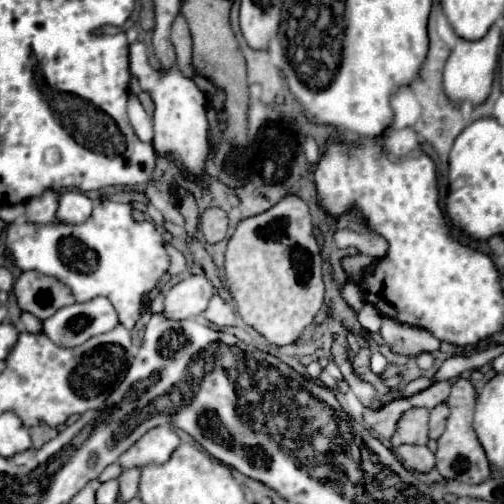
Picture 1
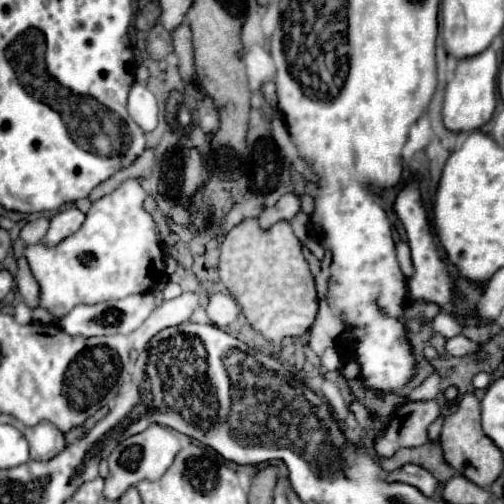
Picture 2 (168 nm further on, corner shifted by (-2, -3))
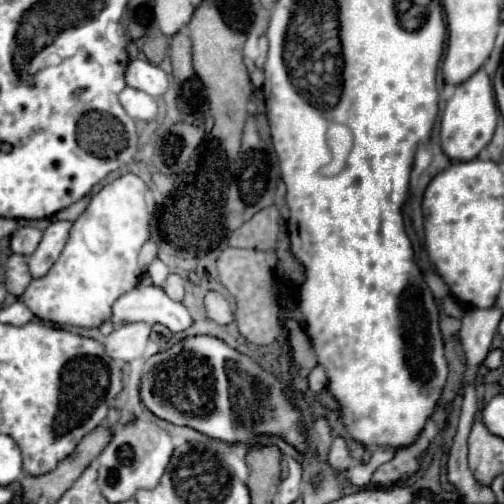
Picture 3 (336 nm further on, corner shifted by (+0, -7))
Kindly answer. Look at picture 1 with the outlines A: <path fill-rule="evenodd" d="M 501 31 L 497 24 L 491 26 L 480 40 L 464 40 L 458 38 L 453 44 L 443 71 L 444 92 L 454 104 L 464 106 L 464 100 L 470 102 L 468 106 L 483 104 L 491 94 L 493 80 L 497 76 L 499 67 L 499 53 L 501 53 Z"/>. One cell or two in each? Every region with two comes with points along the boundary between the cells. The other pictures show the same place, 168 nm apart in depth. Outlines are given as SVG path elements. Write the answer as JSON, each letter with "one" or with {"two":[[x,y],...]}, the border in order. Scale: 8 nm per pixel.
{"A":"one"}

